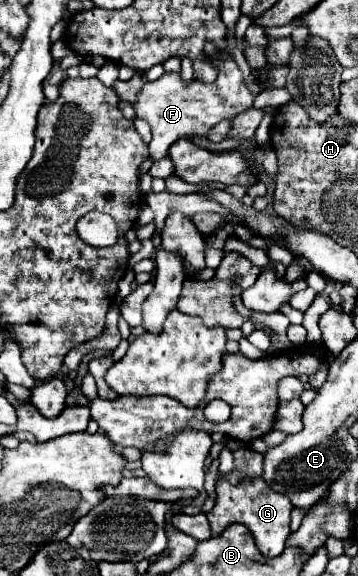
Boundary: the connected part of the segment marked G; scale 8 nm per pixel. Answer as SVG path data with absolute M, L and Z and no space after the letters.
M262 477L244 479L238 485L230 485L228 481L220 481L220 483L216 483L216 495L218 495L216 505L208 513L212 537L218 537L228 525L240 523L240 525L248 527L248 531L252 533L252 537L256 541L256 547L260 549L260 553L264 557L278 557L284 551L284 543L290 535L290 527L288 527L290 525L290 511L294 509L292 503L288 501L288 497L268 489L268 485Z

